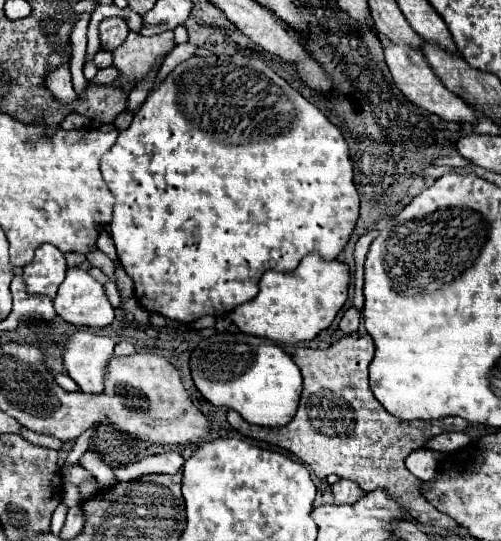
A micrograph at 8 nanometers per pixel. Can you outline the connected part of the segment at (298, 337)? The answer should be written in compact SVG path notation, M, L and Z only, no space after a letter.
M311 252L293 272L265 272L259 282L259 294L253 300L237 306L229 316L245 334L281 344L299 344L313 340L321 330L331 326L337 312L347 302L347 292L349 266L339 260L323 260L317 252Z

